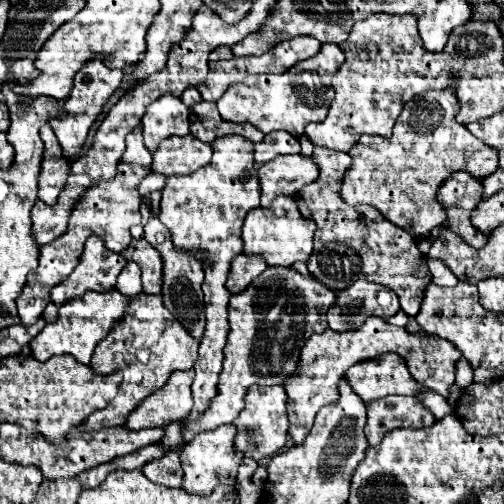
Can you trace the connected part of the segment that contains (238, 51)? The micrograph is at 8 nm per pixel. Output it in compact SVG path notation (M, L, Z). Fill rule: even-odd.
M250 34L246 36L240 44L232 46L232 52L234 56L246 56L246 54L260 54L262 52L262 46L266 42L264 40L258 40L258 34Z

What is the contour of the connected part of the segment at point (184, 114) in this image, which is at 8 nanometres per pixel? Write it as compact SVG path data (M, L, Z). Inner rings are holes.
M164 94L152 106L146 108L142 116L142 136L148 152L156 152L158 144L168 136L186 136L188 132L188 108L180 98Z

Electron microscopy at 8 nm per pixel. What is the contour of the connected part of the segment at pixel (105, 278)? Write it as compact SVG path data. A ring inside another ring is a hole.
M90 236L90 238L86 240L84 252L82 252L82 256L80 256L80 264L74 268L74 272L72 272L64 282L60 282L56 288L52 288L50 304L48 304L46 310L44 310L46 322L52 322L52 320L56 318L56 312L58 312L60 304L64 304L64 300L80 298L80 296L84 296L84 292L88 292L88 290L104 292L104 290L108 290L108 288L114 288L116 278L118 278L118 274L122 272L124 266L126 266L126 258L124 258L122 254L110 252L98 236Z

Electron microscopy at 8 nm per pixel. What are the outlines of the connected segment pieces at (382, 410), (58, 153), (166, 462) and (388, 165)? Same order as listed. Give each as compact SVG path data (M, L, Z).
M386 396L384 400L372 400L372 404L368 404L366 408L368 408L368 422L366 422L364 432L366 432L370 446L380 444L382 436L394 428L426 428L426 426L432 426L432 412L428 412L412 396Z
M49 124L40 128L40 138L44 140L46 150L42 160L42 172L38 176L38 196L46 204L54 204L68 180L70 162L66 156L62 156L62 148Z
M168 452L166 456L148 462L142 468L142 472L150 482L170 486L170 488L178 488L182 484L182 478L184 478L178 452Z
M456 88L430 90L404 104L390 138L362 136L348 152L352 166L344 176L344 200L350 206L376 206L386 220L402 226L414 238L438 228L446 218L445 208L436 199L440 184L456 170L466 170L482 180L498 168L496 148L480 144L464 124L458 124L458 110Z

